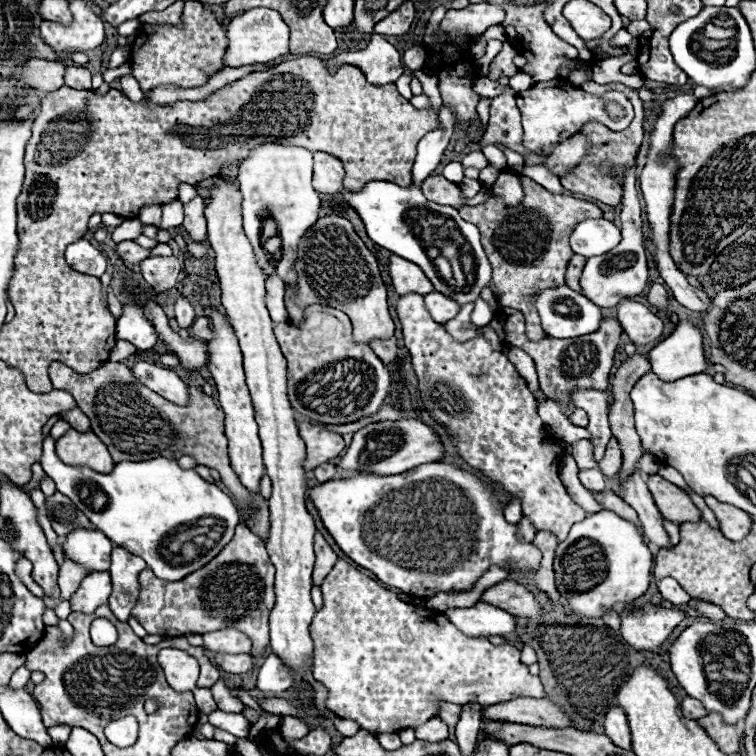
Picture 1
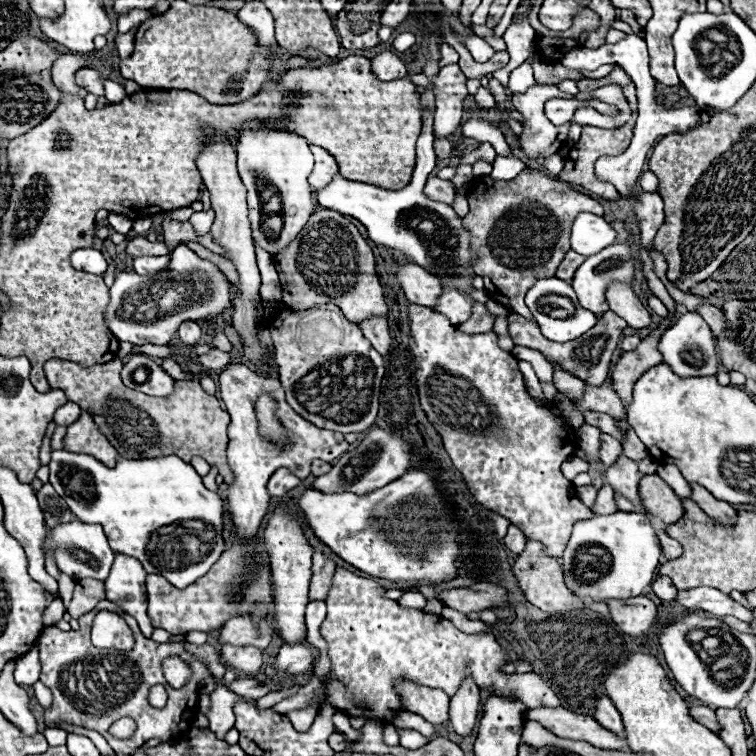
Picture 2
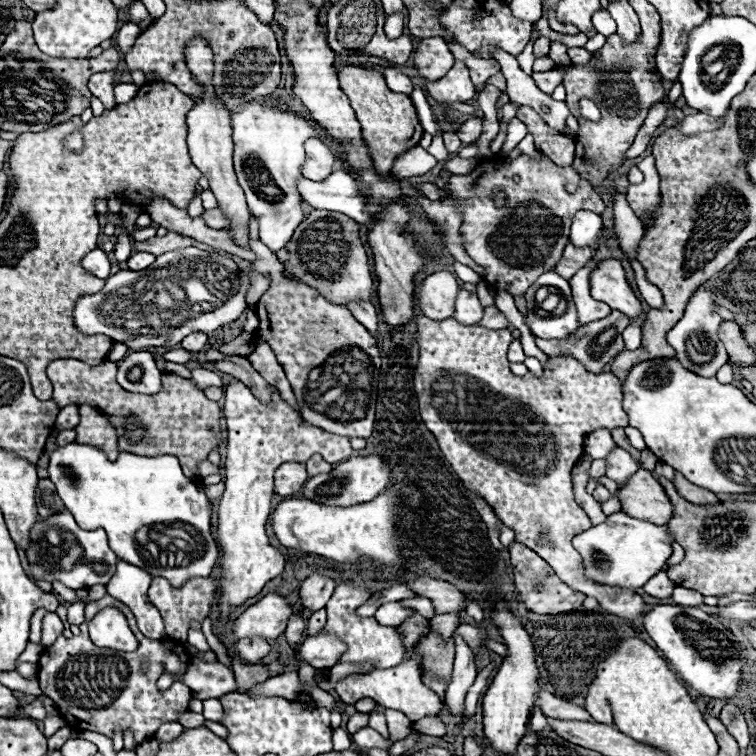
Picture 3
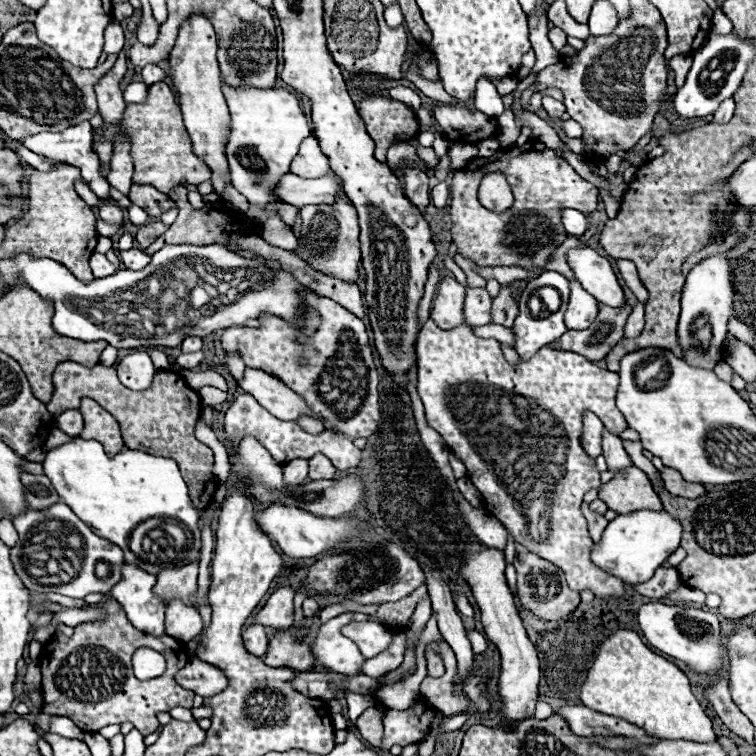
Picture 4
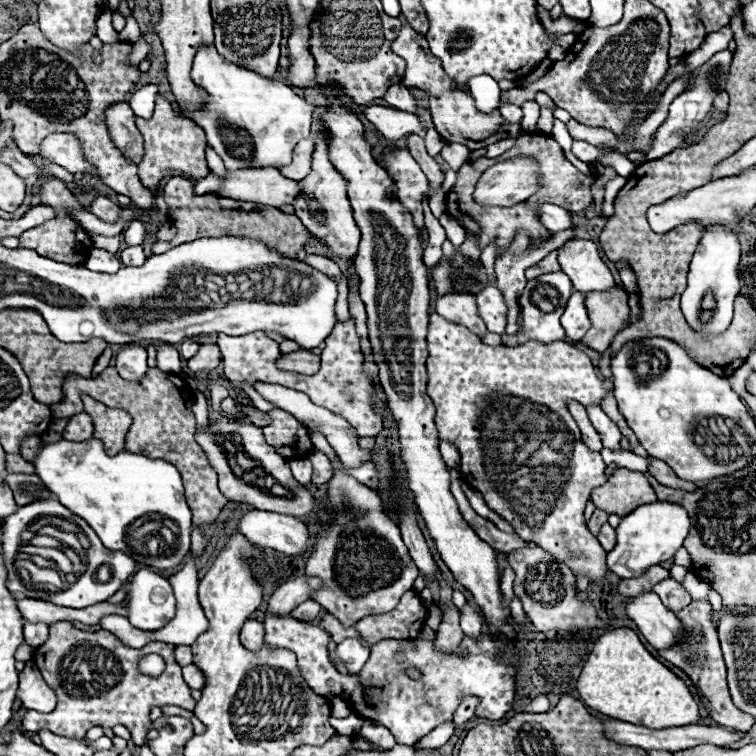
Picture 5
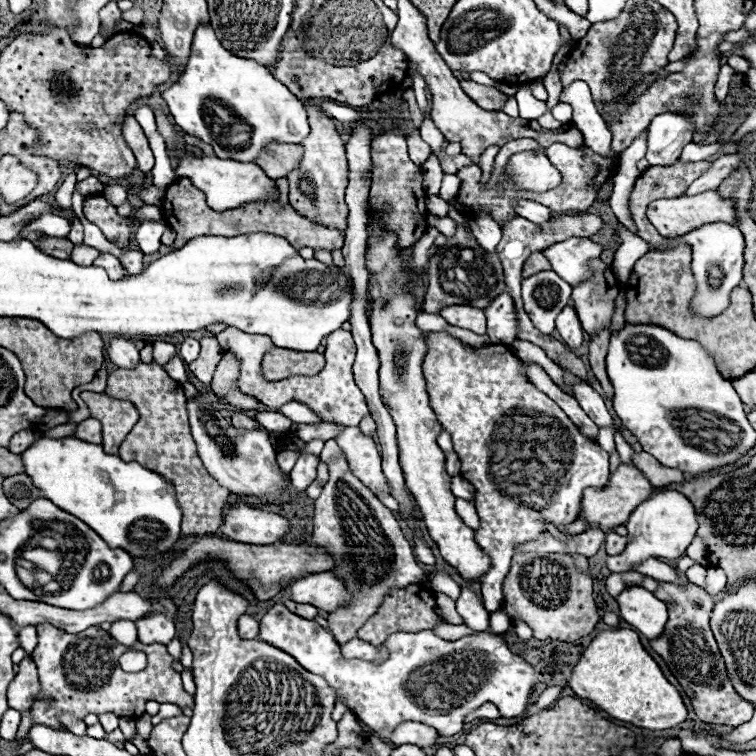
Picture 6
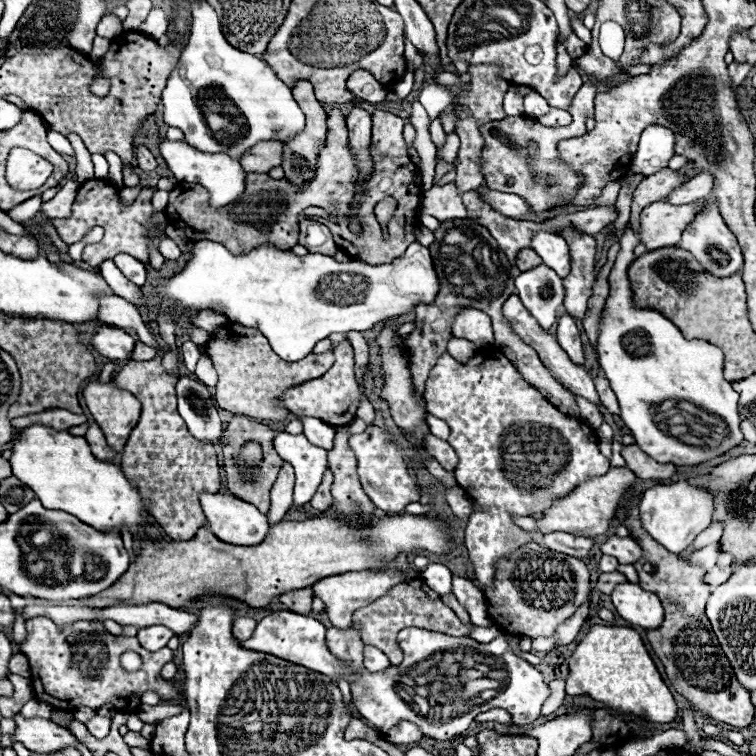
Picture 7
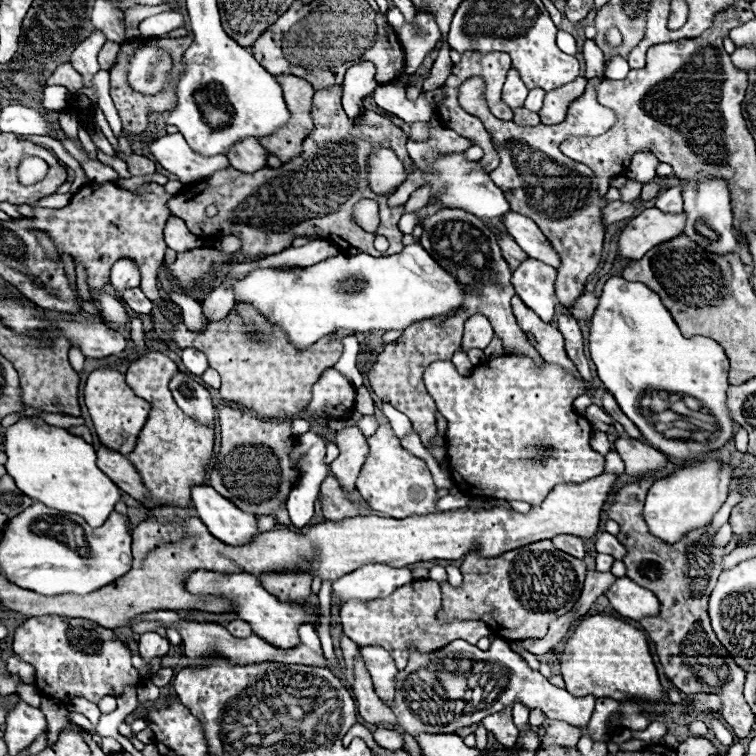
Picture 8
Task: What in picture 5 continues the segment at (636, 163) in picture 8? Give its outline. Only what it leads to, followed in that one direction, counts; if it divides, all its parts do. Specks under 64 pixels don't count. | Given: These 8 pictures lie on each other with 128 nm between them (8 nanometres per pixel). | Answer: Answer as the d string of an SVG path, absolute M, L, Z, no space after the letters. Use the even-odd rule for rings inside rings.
M722 50L722 52L716 52L706 64L702 64L700 68L694 70L694 86L690 90L684 90L682 94L678 94L674 98L674 102L670 104L670 112L668 112L668 118L664 120L664 124L656 130L656 140L654 140L654 146L652 150L646 154L648 160L656 160L656 158L662 158L666 154L670 154L672 150L676 150L682 142L684 142L684 136L690 134L698 124L700 120L706 118L706 114L712 110L712 102L718 94L718 88L724 90L726 88L726 72L730 72L730 64L732 64L732 52L730 50Z

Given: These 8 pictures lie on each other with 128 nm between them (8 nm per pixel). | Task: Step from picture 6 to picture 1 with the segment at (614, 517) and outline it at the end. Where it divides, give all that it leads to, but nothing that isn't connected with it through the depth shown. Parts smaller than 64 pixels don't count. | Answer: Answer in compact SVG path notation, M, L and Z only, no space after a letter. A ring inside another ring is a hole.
M654 474L648 478L648 488L660 508L660 514L670 522L696 522L702 520L700 508L692 502L690 494L676 484L664 480L662 476Z

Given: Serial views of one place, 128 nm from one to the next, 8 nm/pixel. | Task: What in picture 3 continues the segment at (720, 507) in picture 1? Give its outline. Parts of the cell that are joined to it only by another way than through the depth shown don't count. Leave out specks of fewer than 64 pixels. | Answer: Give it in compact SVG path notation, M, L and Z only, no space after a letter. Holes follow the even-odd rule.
M676 472L674 486L676 486L676 490L678 490L678 494L682 498L686 498L688 502L692 502L696 506L716 506L716 504L720 504L720 500L716 498L716 494L700 488L700 486L696 486L692 482L688 482L680 472Z

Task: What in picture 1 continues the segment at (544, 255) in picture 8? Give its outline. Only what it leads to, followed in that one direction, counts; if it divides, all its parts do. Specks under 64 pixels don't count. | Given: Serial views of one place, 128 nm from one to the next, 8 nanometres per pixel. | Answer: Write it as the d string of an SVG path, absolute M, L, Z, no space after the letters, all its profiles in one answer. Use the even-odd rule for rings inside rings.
M632 300L618 304L618 320L634 344L650 344L662 334L662 320L648 306Z

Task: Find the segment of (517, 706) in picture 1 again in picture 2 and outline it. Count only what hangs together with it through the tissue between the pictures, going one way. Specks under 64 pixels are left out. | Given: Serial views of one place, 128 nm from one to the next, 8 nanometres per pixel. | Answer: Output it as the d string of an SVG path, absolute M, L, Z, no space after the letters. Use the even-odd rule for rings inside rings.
M562 706L528 708L528 710L524 710L524 718L540 722L544 728L548 728L552 734L556 734L560 738L586 740L592 746L608 748L608 750L624 750L626 748L624 740L620 740L612 732L604 730L594 718L570 712Z

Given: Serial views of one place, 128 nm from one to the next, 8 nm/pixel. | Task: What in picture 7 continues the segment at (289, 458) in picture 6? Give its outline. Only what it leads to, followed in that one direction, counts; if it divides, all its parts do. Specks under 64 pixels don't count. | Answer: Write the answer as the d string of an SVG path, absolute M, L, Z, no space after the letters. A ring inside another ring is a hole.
M284 462L278 474L278 480L272 486L272 494L270 494L272 496L272 506L268 510L270 524L278 524L282 516L288 512L292 504L292 488L294 488L294 470L288 462Z

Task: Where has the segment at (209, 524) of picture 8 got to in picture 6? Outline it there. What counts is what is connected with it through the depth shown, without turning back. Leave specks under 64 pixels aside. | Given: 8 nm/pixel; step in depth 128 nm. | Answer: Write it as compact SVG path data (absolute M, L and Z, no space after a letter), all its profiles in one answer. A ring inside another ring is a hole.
M246 504L230 508L220 526L220 532L224 532L230 540L256 546L280 542L290 534L290 530L292 524L288 518L274 512L250 508Z

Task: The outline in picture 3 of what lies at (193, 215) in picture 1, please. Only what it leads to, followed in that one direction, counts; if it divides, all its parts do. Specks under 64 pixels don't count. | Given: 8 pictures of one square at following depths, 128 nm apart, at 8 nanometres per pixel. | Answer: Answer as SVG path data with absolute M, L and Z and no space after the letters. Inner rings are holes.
M212 208L212 210L206 210L204 214L202 214L202 218L204 218L204 222L210 226L210 228L226 228L228 226L228 220L224 218L224 214L218 210L218 208Z

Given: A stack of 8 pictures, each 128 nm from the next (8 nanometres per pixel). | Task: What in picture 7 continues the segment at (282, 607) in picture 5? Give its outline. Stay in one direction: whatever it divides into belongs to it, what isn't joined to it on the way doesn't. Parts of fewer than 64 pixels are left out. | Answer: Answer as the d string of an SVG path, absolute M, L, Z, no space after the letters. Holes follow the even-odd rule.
M364 570L364 572L344 572L344 574L322 578L320 582L312 584L310 590L312 590L314 596L318 596L324 602L326 614L328 614L330 622L334 626L338 626L338 628L344 628L344 626L350 624L350 618L352 618L352 614L358 608L368 606L376 598L384 596L392 586L396 586L400 582L408 582L408 580L416 578L416 576L418 576L416 570L408 570L408 572L402 572L402 574L400 574L400 570L388 570L388 572L370 572L370 570Z

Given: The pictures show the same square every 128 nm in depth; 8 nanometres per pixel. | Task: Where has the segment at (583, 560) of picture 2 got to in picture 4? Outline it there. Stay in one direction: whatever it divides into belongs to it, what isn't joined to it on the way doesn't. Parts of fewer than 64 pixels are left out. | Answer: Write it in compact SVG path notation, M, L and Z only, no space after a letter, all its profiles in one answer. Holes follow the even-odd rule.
M640 510L632 514L618 514L608 522L602 538L594 542L590 552L590 560L610 576L624 580L626 584L640 584L652 578L658 566L666 562L666 558L680 546L682 526L678 520L670 518L668 512L652 512Z

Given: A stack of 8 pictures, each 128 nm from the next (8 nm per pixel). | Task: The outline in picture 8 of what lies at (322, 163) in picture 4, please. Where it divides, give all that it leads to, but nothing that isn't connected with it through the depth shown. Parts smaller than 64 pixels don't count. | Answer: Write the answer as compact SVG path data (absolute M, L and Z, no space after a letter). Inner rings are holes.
M246 138L242 142L238 142L236 146L232 146L232 150L226 152L232 168L240 170L240 172L256 172L262 170L264 166L268 166L266 158L268 158L268 150L256 140L256 138Z

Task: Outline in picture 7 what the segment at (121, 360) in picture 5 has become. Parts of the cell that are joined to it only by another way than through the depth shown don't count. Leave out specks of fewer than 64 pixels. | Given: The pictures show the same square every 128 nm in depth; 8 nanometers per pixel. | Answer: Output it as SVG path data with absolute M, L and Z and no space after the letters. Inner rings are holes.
M104 326L100 328L100 332L94 336L92 346L106 358L110 360L130 360L132 352L134 352L134 338L130 334L126 334L120 328L110 328Z

